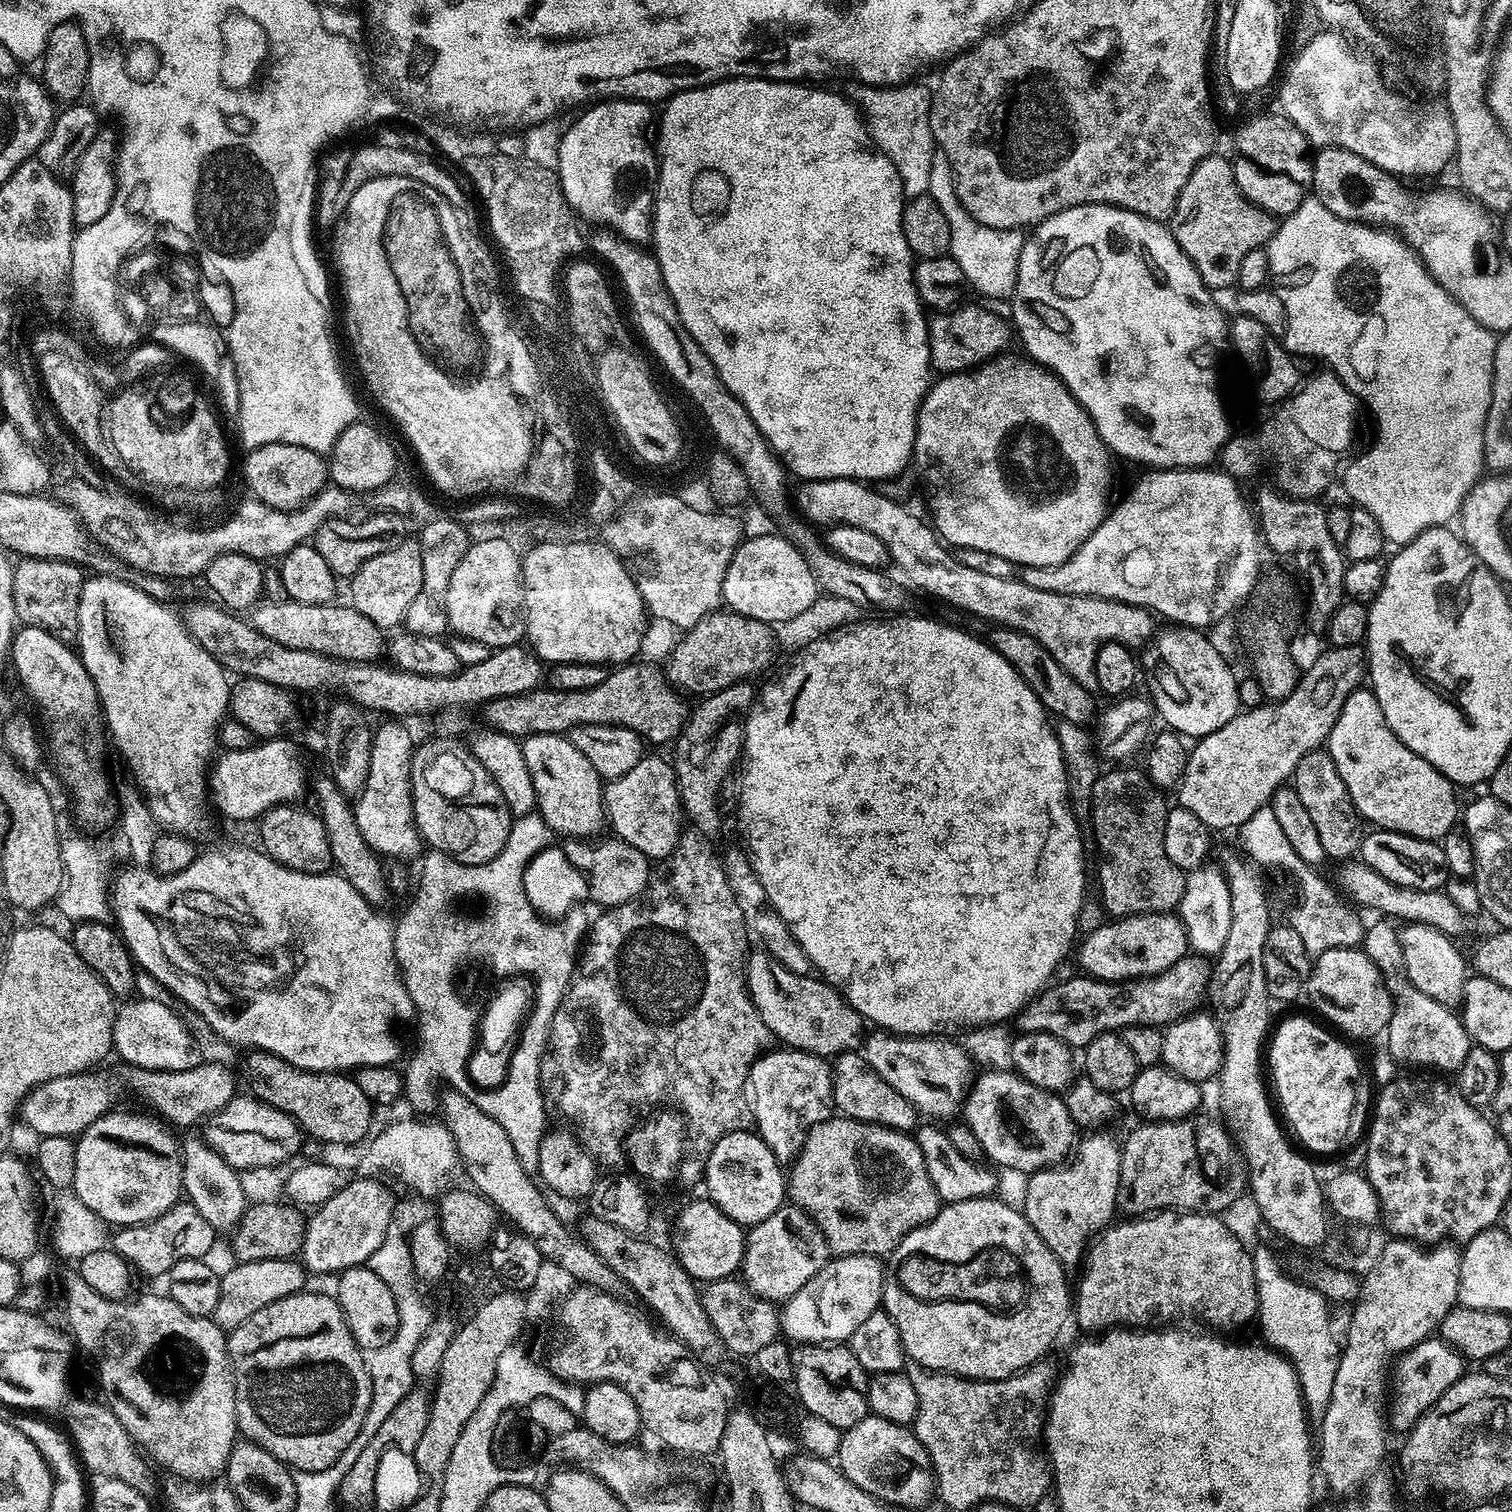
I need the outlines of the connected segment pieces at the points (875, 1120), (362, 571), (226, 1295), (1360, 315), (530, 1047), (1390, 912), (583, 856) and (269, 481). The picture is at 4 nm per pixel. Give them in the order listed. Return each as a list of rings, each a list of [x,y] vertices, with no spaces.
[[[859,1051],[844,1052],[835,1057],[832,1064],[832,1102],[837,1113],[867,1124],[881,1124],[883,1128],[906,1133],[911,1133],[918,1124],[916,1108],[902,1098],[902,1094],[898,1094],[890,1082],[882,1079]]]
[[[416,538],[404,540],[398,546],[370,558],[350,577],[352,584],[351,607],[359,610],[380,629],[399,629],[410,602],[414,602],[418,590],[422,590],[422,550]]]
[[[299,1259],[259,1260],[258,1262],[233,1263],[233,1268],[220,1277],[218,1290],[218,1306],[214,1306],[211,1320],[226,1334],[234,1331],[250,1314],[258,1314],[266,1306],[278,1302],[295,1292],[305,1291],[306,1268]]]
[[[1309,198],[1303,200],[1298,206],[1298,210],[1294,210],[1288,216],[1283,217],[1279,221],[1276,234],[1273,236],[1272,241],[1266,245],[1266,251],[1268,253],[1268,261],[1270,262],[1270,284],[1271,287],[1278,294],[1278,298],[1282,298],[1282,306],[1286,310],[1286,326],[1284,327],[1284,335],[1282,337],[1282,343],[1289,352],[1292,353],[1293,357],[1301,358],[1300,356],[1313,356],[1316,360],[1321,360],[1321,365],[1327,366],[1331,371],[1335,372],[1339,376],[1340,381],[1345,384],[1349,390],[1354,393],[1357,401],[1361,405],[1364,404],[1369,408],[1370,411],[1376,415],[1376,440],[1374,444],[1369,448],[1368,452],[1364,453],[1362,456],[1358,457],[1354,462],[1350,463],[1343,469],[1344,472],[1344,488],[1347,494],[1354,500],[1352,501],[1357,507],[1365,509],[1368,513],[1372,514],[1376,520],[1379,522],[1380,528],[1385,536],[1385,539],[1392,545],[1403,546],[1412,541],[1418,534],[1424,532],[1428,528],[1441,527],[1447,525],[1451,517],[1452,519],[1459,513],[1460,507],[1464,502],[1464,496],[1475,484],[1476,480],[1479,479],[1481,475],[1480,468],[1485,467],[1484,463],[1484,427],[1486,426],[1486,418],[1488,417],[1488,411],[1490,410],[1490,402],[1492,401],[1492,367],[1494,366],[1494,358],[1496,357],[1496,341],[1497,337],[1489,330],[1489,328],[1484,328],[1480,323],[1474,318],[1470,318],[1466,314],[1463,307],[1456,303],[1455,300],[1449,296],[1448,291],[1441,287],[1439,283],[1432,276],[1428,275],[1428,271],[1425,270],[1423,264],[1420,262],[1420,257],[1400,239],[1399,235],[1389,234],[1384,230],[1373,230],[1371,227],[1365,226],[1363,224],[1355,224],[1353,220],[1343,220],[1338,218],[1334,214],[1330,214],[1330,210],[1326,210],[1326,206],[1322,206],[1322,202],[1315,198]]]
[[[528,1028],[528,1044],[519,1049],[520,1056],[515,1056],[516,1068],[508,1068],[512,1080],[504,1080],[498,1088],[477,1091],[474,1099],[483,1112],[490,1114],[490,1118],[494,1118],[494,1122],[498,1122],[498,1126],[506,1130],[510,1142],[514,1142],[514,1150],[522,1166],[532,1170],[540,1163],[540,1147],[546,1135],[546,1127],[544,1128],[546,1101],[540,1090],[540,1063],[544,1061],[544,1052],[547,1050],[544,1032]]]
[[[1344,862],[1339,865],[1339,868],[1341,888],[1339,891],[1353,905],[1359,906],[1361,909],[1363,909],[1362,907],[1373,908],[1374,911],[1381,912],[1379,914],[1381,917],[1391,918],[1393,921],[1404,920],[1403,922],[1408,924],[1434,926],[1442,934],[1453,938],[1460,937],[1459,935],[1463,932],[1466,924],[1464,912],[1447,896],[1447,891],[1426,890],[1423,892],[1406,886],[1398,886],[1394,882],[1382,878],[1382,874],[1378,874],[1363,862]]]
[[[570,838],[563,843],[563,850],[570,862],[577,870],[584,873],[588,882],[588,895],[592,900],[596,899],[601,909],[607,910],[630,902],[635,896],[641,896],[648,888],[648,882],[654,872],[648,856],[640,850],[622,843],[617,839],[597,841],[596,846],[580,838]]]
[[[293,444],[251,449],[244,460],[244,480],[255,499],[272,508],[302,508],[329,483],[328,460],[321,453]]]

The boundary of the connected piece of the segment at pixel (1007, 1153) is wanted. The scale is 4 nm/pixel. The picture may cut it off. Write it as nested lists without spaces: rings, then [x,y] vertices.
[[[988,1070],[984,1074],[981,1080],[979,1077],[975,1081],[969,1091],[962,1116],[968,1128],[974,1130],[978,1142],[982,1142],[985,1157],[989,1161],[992,1159],[1000,1168],[1013,1167],[1014,1170],[1027,1174],[1040,1172],[1043,1168],[1063,1165],[1073,1155],[1078,1144],[1078,1129],[1076,1123],[1070,1118],[1070,1110],[1066,1110],[1063,1099],[1055,1092],[1048,1092],[1044,1088],[1034,1086],[1012,1070]]]

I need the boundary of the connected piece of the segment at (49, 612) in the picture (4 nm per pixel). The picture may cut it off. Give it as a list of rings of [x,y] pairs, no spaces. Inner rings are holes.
[[[24,558],[19,563],[12,569],[12,597],[17,621],[29,628],[46,630],[46,634],[54,634],[59,640],[75,641],[80,634],[78,606],[86,579],[85,569],[68,560]]]

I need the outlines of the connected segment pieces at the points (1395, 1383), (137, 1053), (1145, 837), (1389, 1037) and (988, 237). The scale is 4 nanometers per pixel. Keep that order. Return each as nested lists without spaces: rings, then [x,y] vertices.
[[[1429,1338],[1418,1342],[1413,1348],[1408,1349],[1395,1361],[1394,1367],[1390,1372],[1390,1424],[1397,1428],[1401,1434],[1411,1432],[1412,1427],[1416,1425],[1423,1417],[1425,1412],[1431,1408],[1434,1402],[1438,1402],[1438,1398],[1442,1398],[1442,1394],[1446,1394],[1446,1390],[1450,1390],[1450,1386],[1454,1386],[1454,1382],[1458,1382],[1462,1375],[1462,1357],[1456,1349],[1451,1348],[1449,1344],[1445,1344],[1439,1338]]]
[[[132,998],[127,1002],[121,1003],[116,1014],[114,1030],[112,1031],[112,1043],[114,1045],[115,1055],[120,1055],[121,1057],[119,1059],[123,1061],[123,1063],[131,1064],[133,1068],[145,1068],[146,1070],[162,1070],[163,1072],[173,1072],[174,1070],[190,1070],[194,1066],[201,1064],[202,1059],[200,1057],[198,1046],[195,1045],[194,1038],[191,1037],[191,1034],[184,1025],[184,1021],[181,1019],[181,1017],[177,1015],[176,1012],[174,1014],[174,1012],[175,1011],[173,1011],[171,1007],[164,1005],[162,1002],[143,1000],[141,998]]]
[[[1116,766],[1113,772],[1104,772],[1101,771],[1099,775],[1097,775],[1096,781],[1094,782],[1094,790],[1092,791],[1092,824],[1093,824],[1093,838],[1096,840],[1096,852],[1098,853],[1098,857],[1100,856],[1100,893],[1098,893],[1098,899],[1101,904],[1103,904],[1103,908],[1105,913],[1109,917],[1112,918],[1119,918],[1121,916],[1137,916],[1138,914],[1142,914],[1143,912],[1172,912],[1173,910],[1179,909],[1180,906],[1180,899],[1183,896],[1184,890],[1184,882],[1186,874],[1185,872],[1180,869],[1178,866],[1174,866],[1174,862],[1170,862],[1170,858],[1166,855],[1166,818],[1168,817],[1170,811],[1170,804],[1167,804],[1164,801],[1165,793],[1161,791],[1159,788],[1155,788],[1152,784],[1152,781],[1148,779],[1147,775],[1139,767],[1136,768],[1118,768],[1122,766]]]
[[[1377,921],[1365,929],[1360,946],[1367,957],[1378,966],[1387,992],[1392,998],[1391,1020],[1384,1032],[1387,1051],[1400,1064],[1433,1065],[1440,1070],[1457,1071],[1472,1047],[1461,1017],[1457,1013],[1455,1015],[1451,1007],[1427,997],[1410,982],[1409,975],[1406,974],[1399,931],[1394,930],[1389,921]]]
[[[937,154],[932,159],[927,195],[938,202],[942,214],[946,214],[946,222],[950,222],[950,254],[958,262],[958,266],[962,266],[965,281],[992,300],[1007,301],[1016,291],[1018,262],[1024,249],[1025,233],[1019,228],[991,228],[979,224],[960,205],[956,196],[956,182],[952,179],[952,167],[943,154]]]

